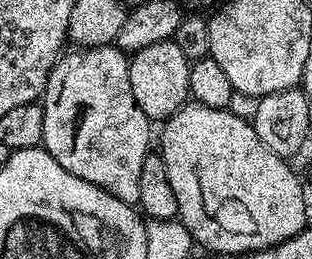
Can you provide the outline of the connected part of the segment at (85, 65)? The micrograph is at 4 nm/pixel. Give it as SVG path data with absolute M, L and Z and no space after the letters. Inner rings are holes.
M113 44L71 50L62 53L57 59L57 66L51 72L49 83L45 85L43 149L52 158L59 160L59 164L63 164L67 172L79 176L79 180L87 180L123 202L137 204L139 178L143 176L143 164L151 152L149 146L151 120L145 115L143 108L135 104L135 92L131 92L129 58L126 51Z

